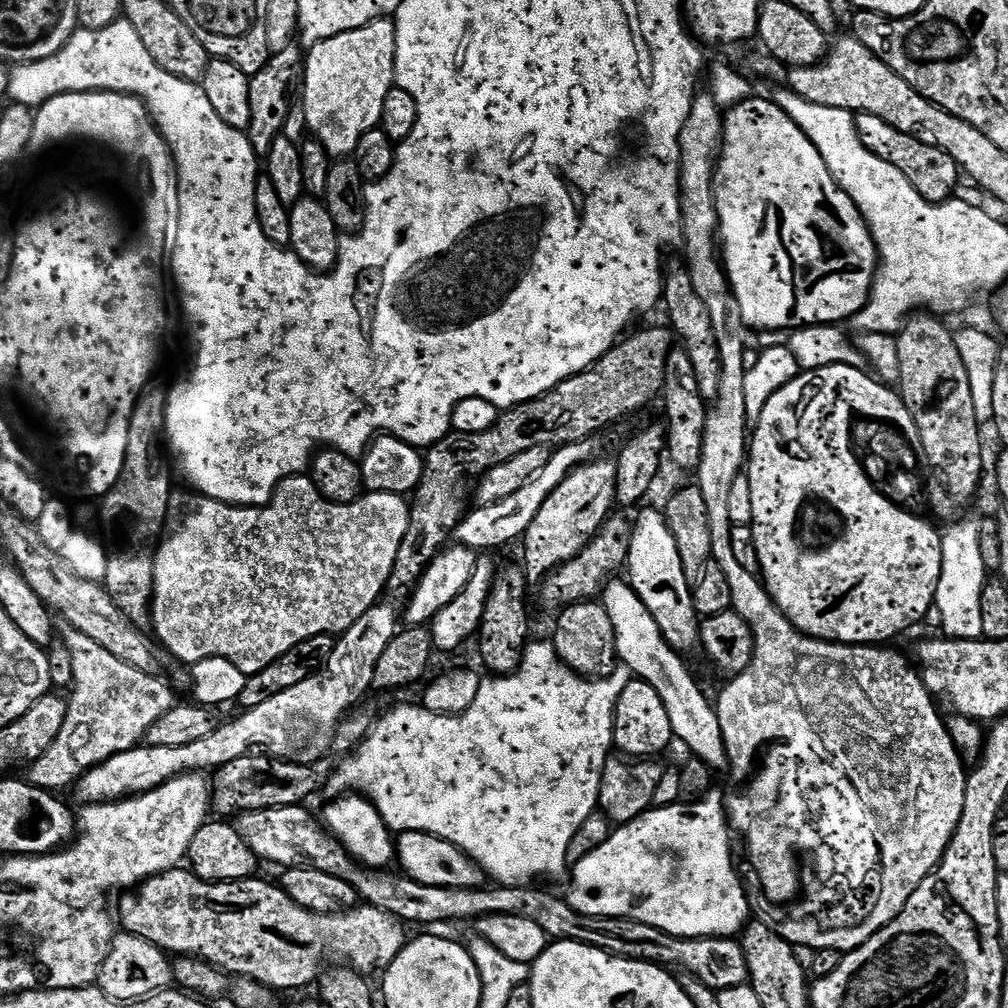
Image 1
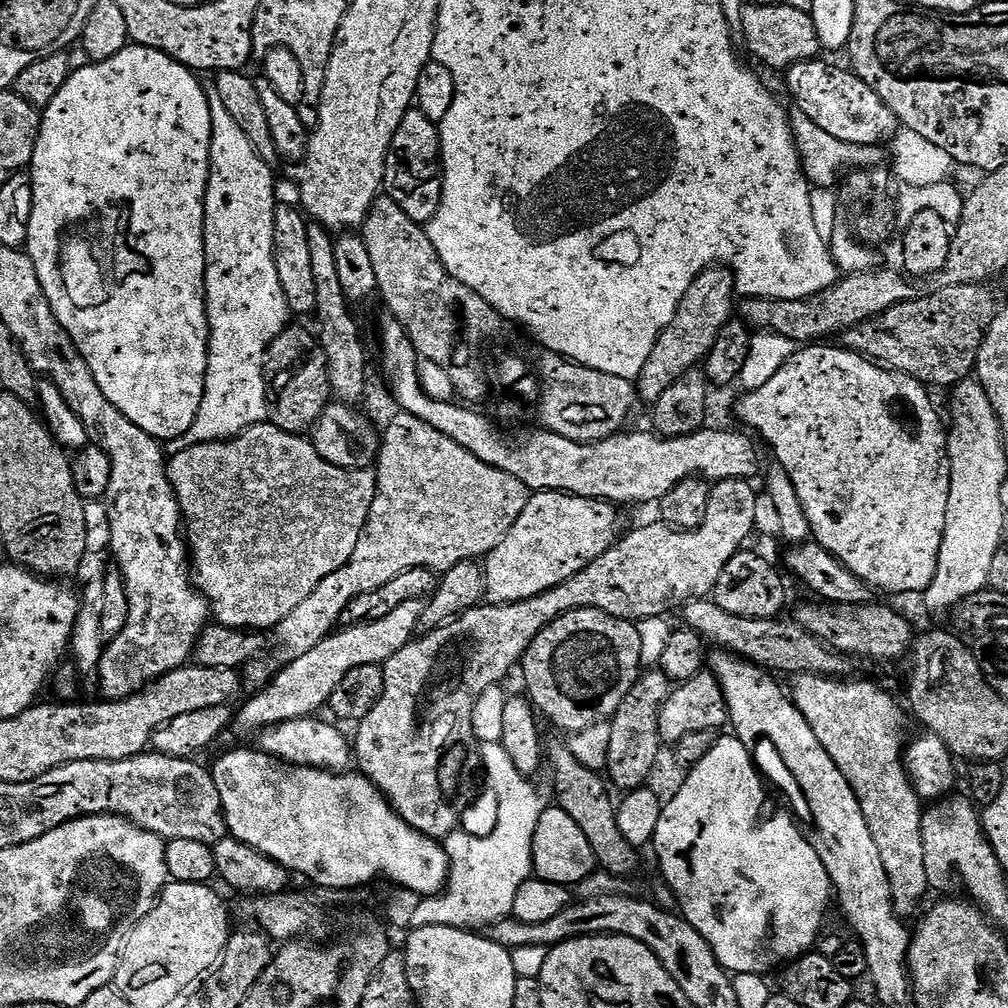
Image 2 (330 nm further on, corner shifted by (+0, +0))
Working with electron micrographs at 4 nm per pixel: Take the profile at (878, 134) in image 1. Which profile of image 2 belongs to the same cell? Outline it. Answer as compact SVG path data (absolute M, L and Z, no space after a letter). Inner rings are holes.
M817 58L798 62L787 69L788 92L796 103L795 111L806 114L819 129L844 143L870 146L891 141L898 131L898 121L890 106L886 106L886 102L882 102L882 98L874 94L855 72L844 68Z

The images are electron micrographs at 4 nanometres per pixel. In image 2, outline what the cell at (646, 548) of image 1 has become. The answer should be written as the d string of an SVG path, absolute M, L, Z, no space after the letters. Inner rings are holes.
M723 650L713 653L710 671L724 697L730 698L728 719L731 727L736 727L736 739L754 746L751 754L757 772L773 789L776 787L780 791L779 799L787 805L791 815L800 822L812 816L820 831L820 857L832 883L835 903L840 903L852 927L851 935L866 950L868 976L876 987L877 998L884 1004L904 1004L907 1000L909 1003L910 928L894 911L882 854L878 854L874 834L870 834L870 826L866 826L866 814L862 814L862 806L850 782L846 782L842 770L834 766L834 758L826 754L822 742L818 742L818 734L810 730L810 722L806 722L804 715L796 709L791 695L787 691L780 692L780 684L776 681L779 679L775 675L733 653Z

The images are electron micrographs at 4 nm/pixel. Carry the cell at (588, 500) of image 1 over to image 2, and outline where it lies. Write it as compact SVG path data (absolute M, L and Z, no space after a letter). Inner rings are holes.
M713 266L698 274L694 282L690 282L690 290L682 298L670 326L662 330L658 342L654 342L654 350L650 350L650 358L646 358L646 366L642 366L642 374L638 381L638 396L641 401L655 402L662 398L666 386L670 386L682 374L697 367L714 346L722 326L726 326L734 316L732 295L738 289L737 277L733 276L727 266Z

